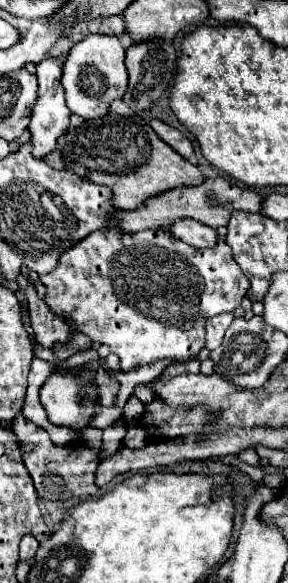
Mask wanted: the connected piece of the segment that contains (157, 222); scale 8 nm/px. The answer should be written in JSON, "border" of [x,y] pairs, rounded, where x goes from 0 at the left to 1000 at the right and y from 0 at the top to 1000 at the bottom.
{"border":[[[760,302],[747,309],[719,305],[698,319],[628,319],[608,326],[587,326],[559,336],[510,343],[503,350],[490,350],[469,360],[413,362],[399,370],[420,377],[420,384],[413,384],[420,398],[483,398],[503,391],[531,391],[531,395],[580,391],[580,384],[594,384],[594,377],[615,377],[615,374],[670,374],[733,391],[760,391],[760,388],[781,388],[781,367],[795,367],[809,360],[906,364],[913,340],[892,329],[878,329],[865,322],[816,319],[788,305]]]}

